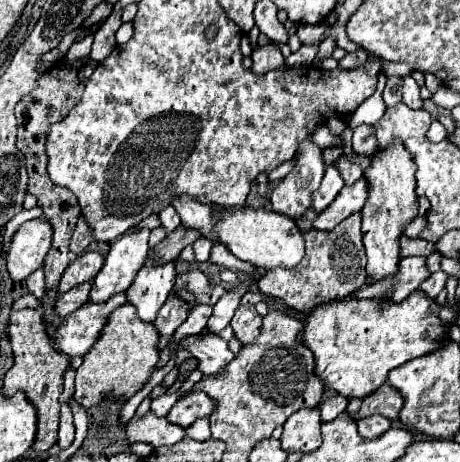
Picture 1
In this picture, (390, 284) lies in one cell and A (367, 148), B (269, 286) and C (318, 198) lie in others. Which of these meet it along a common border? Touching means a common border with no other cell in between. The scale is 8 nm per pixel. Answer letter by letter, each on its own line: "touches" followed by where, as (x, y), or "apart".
A: apart
B: touches (355, 290)
C: apart

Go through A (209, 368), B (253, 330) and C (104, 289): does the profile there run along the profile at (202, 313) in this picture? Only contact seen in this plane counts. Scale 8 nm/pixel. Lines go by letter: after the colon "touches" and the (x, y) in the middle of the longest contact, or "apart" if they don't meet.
A: touches (186, 336)
B: apart
C: apart

